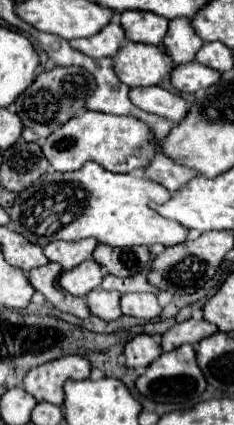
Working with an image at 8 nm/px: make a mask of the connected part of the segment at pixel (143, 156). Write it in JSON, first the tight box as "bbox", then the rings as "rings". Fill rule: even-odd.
{"bbox":[42,110,156,174],"rings":[[[86,110],[82,116],[70,118],[64,126],[54,130],[44,140],[42,152],[48,158],[50,166],[58,172],[72,172],[84,166],[84,162],[94,160],[108,172],[124,174],[148,166],[156,154],[156,146],[154,134],[144,122],[132,116],[112,116],[104,112]]]}

